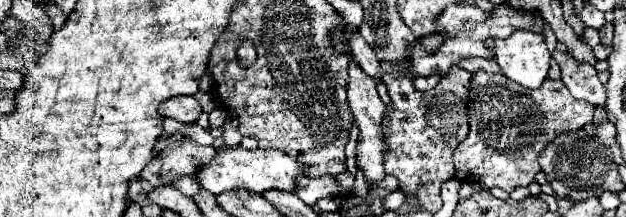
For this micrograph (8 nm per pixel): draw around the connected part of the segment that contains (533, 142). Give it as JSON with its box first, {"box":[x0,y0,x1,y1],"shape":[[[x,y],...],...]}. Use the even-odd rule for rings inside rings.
{"box":[455,73,595,193],"shape":[[[475,73],[469,91],[469,135],[455,149],[455,177],[475,181],[485,189],[501,187],[511,193],[517,187],[529,187],[541,171],[541,151],[559,135],[579,131],[593,121],[595,107],[571,97],[561,81],[547,79],[539,89],[523,89],[507,81],[501,73]]]}

